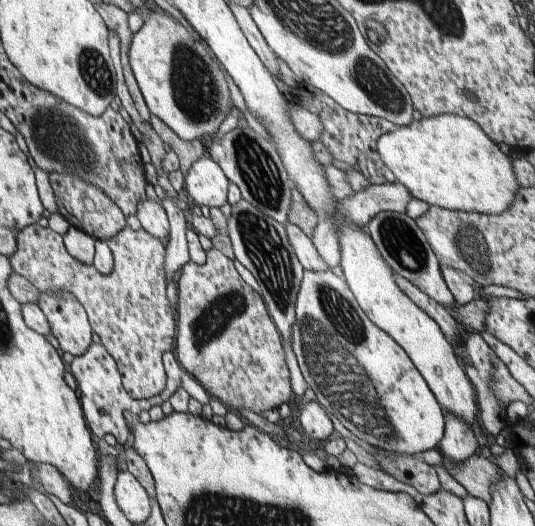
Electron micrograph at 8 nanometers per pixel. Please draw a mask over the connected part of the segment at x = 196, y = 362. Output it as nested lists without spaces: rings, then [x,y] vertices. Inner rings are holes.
[[[212,248],[203,264],[192,261],[184,264],[178,272],[177,288],[179,300],[179,341],[174,353],[181,366],[192,374],[205,390],[217,397],[228,410],[250,409],[258,414],[272,411],[280,405],[292,405],[290,397],[290,379],[288,379],[288,363],[284,361],[282,343],[278,328],[269,309],[250,285],[238,275],[232,259],[228,259],[222,251]]]

